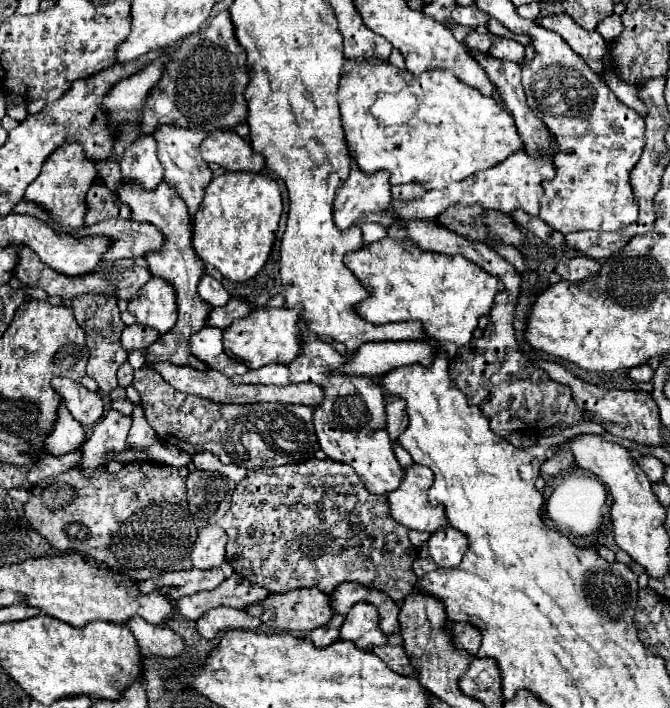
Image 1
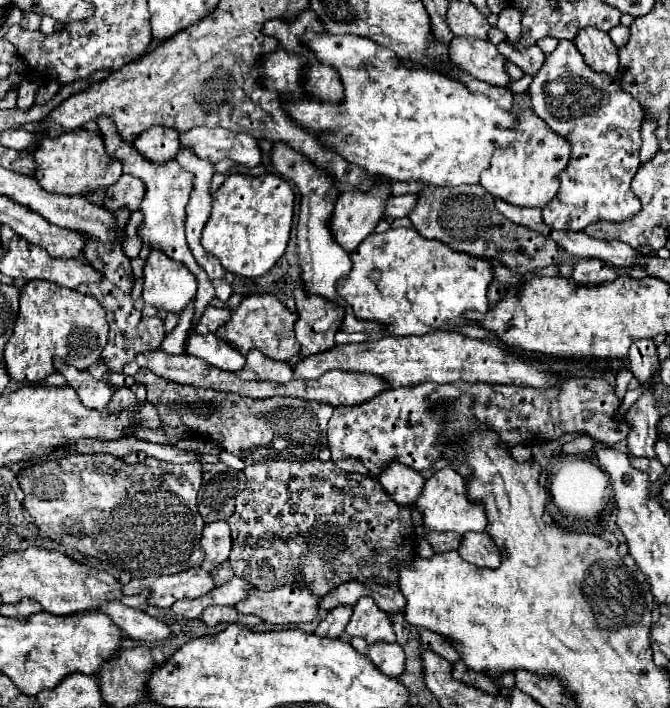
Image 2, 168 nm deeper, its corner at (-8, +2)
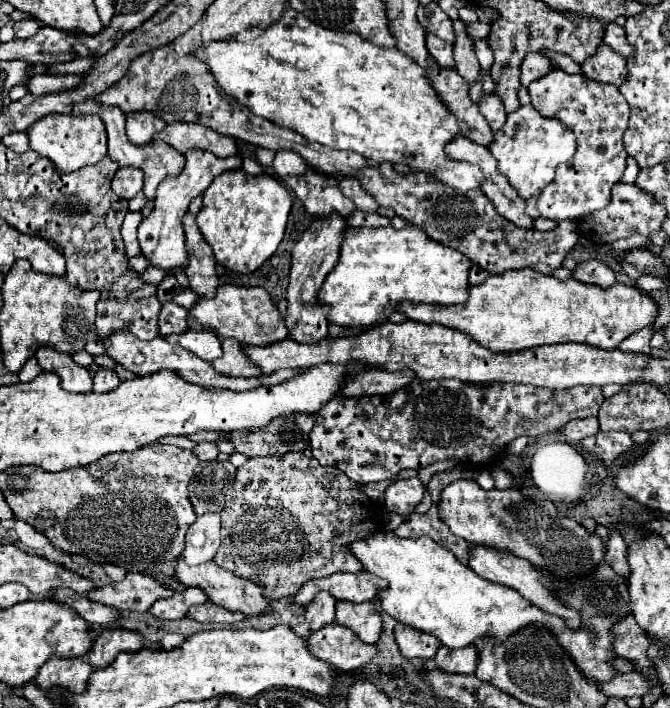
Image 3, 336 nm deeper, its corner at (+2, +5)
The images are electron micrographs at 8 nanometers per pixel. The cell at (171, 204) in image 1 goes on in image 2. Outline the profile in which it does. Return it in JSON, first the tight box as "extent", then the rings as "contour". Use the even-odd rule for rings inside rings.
{"extent":[96,116,214,318],"contour":[[[98,116],[96,124],[98,124],[100,132],[104,134],[104,142],[106,142],[108,154],[120,158],[120,162],[124,164],[124,172],[130,172],[132,176],[140,178],[146,184],[146,196],[144,196],[144,202],[140,206],[140,210],[144,212],[144,222],[140,226],[140,238],[144,242],[148,242],[152,248],[164,250],[170,258],[184,262],[196,274],[196,278],[198,278],[198,294],[196,294],[194,318],[200,318],[204,308],[208,304],[212,304],[214,290],[212,290],[212,284],[210,284],[206,272],[192,258],[192,254],[188,250],[188,244],[186,244],[186,238],[184,238],[184,214],[186,214],[184,208],[186,208],[190,192],[192,192],[192,172],[186,172],[178,164],[176,158],[172,162],[162,164],[162,166],[150,162],[148,158],[144,158],[140,152],[136,152],[136,148],[132,144],[128,144],[128,142],[124,142],[120,138],[120,132],[118,132],[118,128],[116,128],[116,124],[114,124],[114,120],[110,116],[106,116],[106,118]]]}

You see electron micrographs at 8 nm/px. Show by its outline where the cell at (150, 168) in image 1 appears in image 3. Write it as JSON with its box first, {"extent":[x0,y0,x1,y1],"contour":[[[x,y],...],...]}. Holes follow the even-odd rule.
{"extent":[126,113,166,147],"contour":[[[134,113],[126,117],[126,135],[130,143],[138,147],[146,147],[146,143],[152,143],[154,135],[162,131],[162,127],[166,127],[166,123],[150,113]]]}

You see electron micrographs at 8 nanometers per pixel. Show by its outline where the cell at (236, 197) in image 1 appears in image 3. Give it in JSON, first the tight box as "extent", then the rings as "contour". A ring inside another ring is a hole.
{"extent":[196,169,292,273],"contour":[[[242,169],[224,171],[212,181],[202,197],[204,203],[196,215],[196,223],[222,267],[234,273],[252,273],[272,257],[284,237],[292,207],[292,197],[278,179],[266,173],[248,175]]]}

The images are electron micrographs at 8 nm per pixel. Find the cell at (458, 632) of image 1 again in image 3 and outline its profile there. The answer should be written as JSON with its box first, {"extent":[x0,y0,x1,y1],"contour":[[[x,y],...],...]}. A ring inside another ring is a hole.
{"extent":[394,623,440,663],"contour":[[[396,623],[394,635],[396,635],[396,643],[404,657],[418,657],[424,663],[432,661],[440,647],[440,643],[438,643],[438,639],[434,639],[434,635],[418,631],[416,627],[410,627],[404,623]]]}

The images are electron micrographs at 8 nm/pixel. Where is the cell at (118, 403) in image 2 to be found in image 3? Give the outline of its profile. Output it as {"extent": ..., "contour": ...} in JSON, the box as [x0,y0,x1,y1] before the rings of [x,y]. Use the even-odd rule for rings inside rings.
{"extent":[94,369,120,393],"contour":[[[98,369],[94,375],[94,393],[106,393],[106,391],[114,391],[114,387],[118,387],[120,379],[116,375],[116,371],[112,369]]]}

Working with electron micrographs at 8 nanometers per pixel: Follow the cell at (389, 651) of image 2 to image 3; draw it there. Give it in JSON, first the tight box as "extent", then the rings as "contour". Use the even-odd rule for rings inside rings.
{"extent":[308,623,378,671],"contour":[[[332,623],[308,637],[310,651],[340,671],[354,671],[378,655],[376,645],[362,643],[350,629]]]}

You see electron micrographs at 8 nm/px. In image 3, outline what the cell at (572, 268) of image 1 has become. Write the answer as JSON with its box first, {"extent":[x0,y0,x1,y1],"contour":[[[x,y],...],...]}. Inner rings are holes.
{"extent":[572,259,614,287],"contour":[[[598,259],[578,263],[576,269],[572,271],[572,277],[576,281],[594,283],[594,285],[600,285],[600,287],[610,287],[614,283],[614,271],[606,263],[598,261]]]}

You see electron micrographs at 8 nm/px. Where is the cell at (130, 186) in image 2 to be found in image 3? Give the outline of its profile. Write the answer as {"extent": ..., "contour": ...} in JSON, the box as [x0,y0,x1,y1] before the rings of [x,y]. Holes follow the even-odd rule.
{"extent":[110,167,142,199],"contour":[[[122,167],[116,171],[110,187],[116,195],[132,199],[142,189],[142,171],[136,167]]]}

